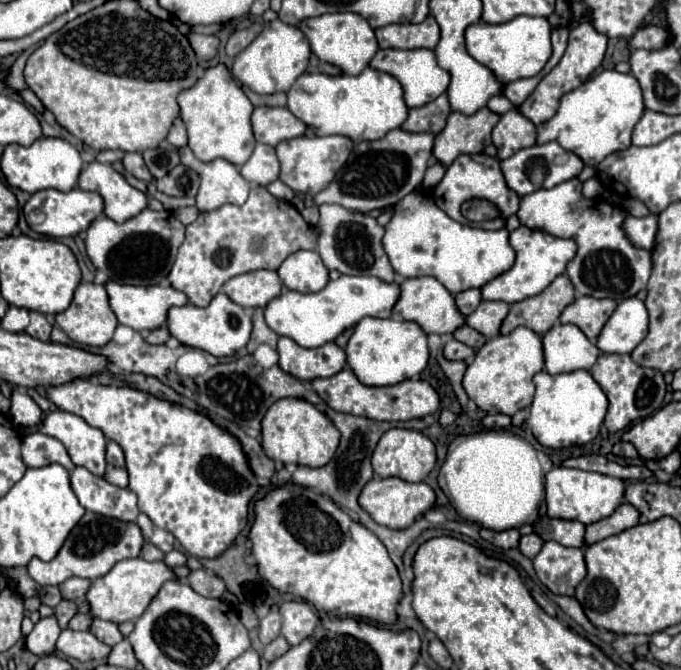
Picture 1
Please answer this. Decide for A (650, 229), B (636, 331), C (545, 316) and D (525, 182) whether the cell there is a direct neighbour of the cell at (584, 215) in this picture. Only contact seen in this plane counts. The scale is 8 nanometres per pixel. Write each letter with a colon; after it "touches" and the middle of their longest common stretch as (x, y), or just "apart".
A: touches (628, 238)
B: touches (626, 298)
C: touches (571, 283)
D: touches (548, 188)

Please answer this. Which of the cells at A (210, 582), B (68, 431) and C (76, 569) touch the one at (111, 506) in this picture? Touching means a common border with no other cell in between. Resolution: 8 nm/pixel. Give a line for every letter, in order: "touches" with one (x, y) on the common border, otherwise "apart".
A: apart
B: touches (89, 470)
C: touches (110, 516)

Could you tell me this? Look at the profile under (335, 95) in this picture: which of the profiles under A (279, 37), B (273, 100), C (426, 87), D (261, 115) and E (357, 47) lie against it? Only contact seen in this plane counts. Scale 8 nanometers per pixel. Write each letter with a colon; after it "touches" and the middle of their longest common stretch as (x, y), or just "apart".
A: touches (294, 81)
B: touches (287, 98)
C: touches (396, 80)
D: touches (297, 118)
E: touches (355, 75)

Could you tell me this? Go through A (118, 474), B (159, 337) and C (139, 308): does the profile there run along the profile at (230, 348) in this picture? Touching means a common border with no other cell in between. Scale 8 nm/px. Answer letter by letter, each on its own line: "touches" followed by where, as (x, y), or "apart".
A: apart
B: touches (168, 329)
C: touches (173, 306)

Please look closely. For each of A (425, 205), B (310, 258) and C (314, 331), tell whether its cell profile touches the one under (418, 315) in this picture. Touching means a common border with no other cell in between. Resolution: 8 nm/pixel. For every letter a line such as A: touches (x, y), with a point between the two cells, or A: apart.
A: touches (434, 278)
B: apart
C: touches (397, 300)

